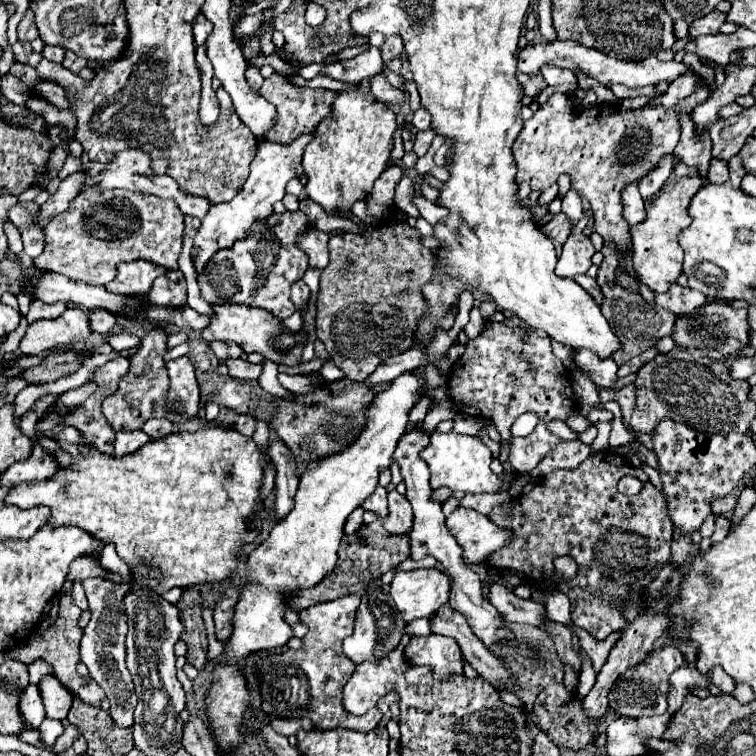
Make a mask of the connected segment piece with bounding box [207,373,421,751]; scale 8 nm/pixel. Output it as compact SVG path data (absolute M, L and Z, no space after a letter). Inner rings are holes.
M403 373L393 379L387 391L377 393L367 411L367 425L363 433L343 451L315 461L299 479L295 505L269 533L269 537L247 559L247 585L237 603L233 617L233 635L225 645L225 659L213 671L213 685L207 695L207 715L217 743L225 751L235 751L243 741L239 725L249 705L249 691L239 673L243 659L257 649L283 647L291 637L291 627L283 621L285 595L313 587L335 565L337 549L343 539L343 527L353 509L357 509L377 487L379 469L393 463L391 455L399 437L407 431L407 413L419 401L421 381Z

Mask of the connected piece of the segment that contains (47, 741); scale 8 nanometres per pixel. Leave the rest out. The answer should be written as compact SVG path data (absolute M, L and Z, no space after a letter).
M45 719L45 721L39 725L39 733L41 733L41 741L43 741L43 745L45 745L47 749L53 749L57 737L63 733L63 725L61 725L61 721Z

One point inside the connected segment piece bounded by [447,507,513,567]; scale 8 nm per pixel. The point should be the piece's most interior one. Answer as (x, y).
(478, 535)

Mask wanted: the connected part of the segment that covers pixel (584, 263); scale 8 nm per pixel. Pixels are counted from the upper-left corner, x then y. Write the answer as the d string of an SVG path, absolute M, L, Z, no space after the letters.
M585 213L582 219L573 227L573 235L563 245L563 251L559 255L559 263L555 267L555 273L559 277L569 277L573 279L575 275L585 273L591 267L591 257L595 253L595 247L591 239L583 233L587 223L585 223Z

